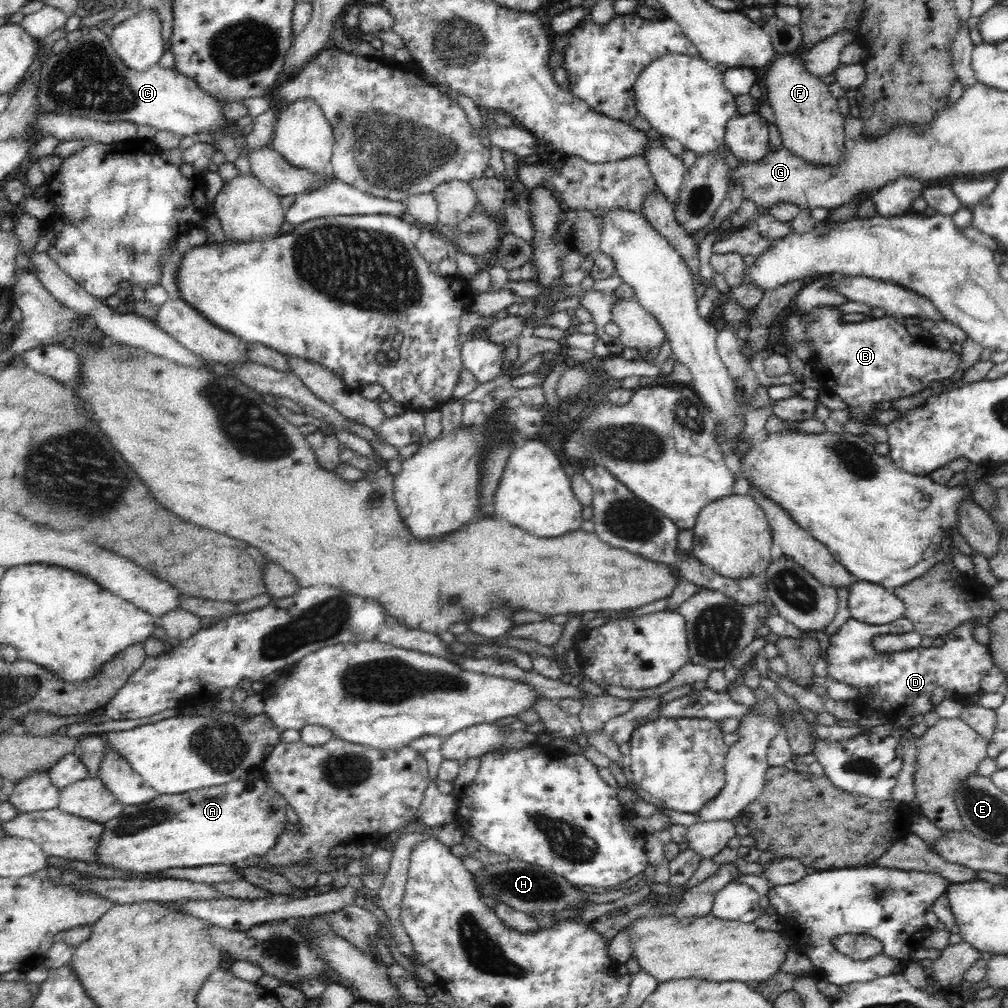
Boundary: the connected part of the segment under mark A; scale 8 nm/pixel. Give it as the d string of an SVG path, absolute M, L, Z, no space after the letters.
M262 769L252 770L246 778L242 778L242 780L232 780L232 782L220 784L220 786L199 788L194 791L174 795L159 795L150 800L150 802L144 804L125 806L118 816L103 823L103 831L98 848L96 849L98 861L106 867L129 870L129 872L157 872L165 870L166 868L192 868L210 865L242 865L250 856L266 856L266 854L270 852L270 848L274 846L281 832L286 828L284 821L287 820L287 806L287 800L270 786Z

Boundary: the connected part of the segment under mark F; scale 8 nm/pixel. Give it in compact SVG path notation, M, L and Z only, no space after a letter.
M780 54L772 61L765 73L765 90L768 104L774 111L776 126L782 137L784 147L798 159L804 159L810 165L840 165L843 162L845 143L845 117L838 112L837 98L832 96L821 77L810 74L803 65L801 54Z

